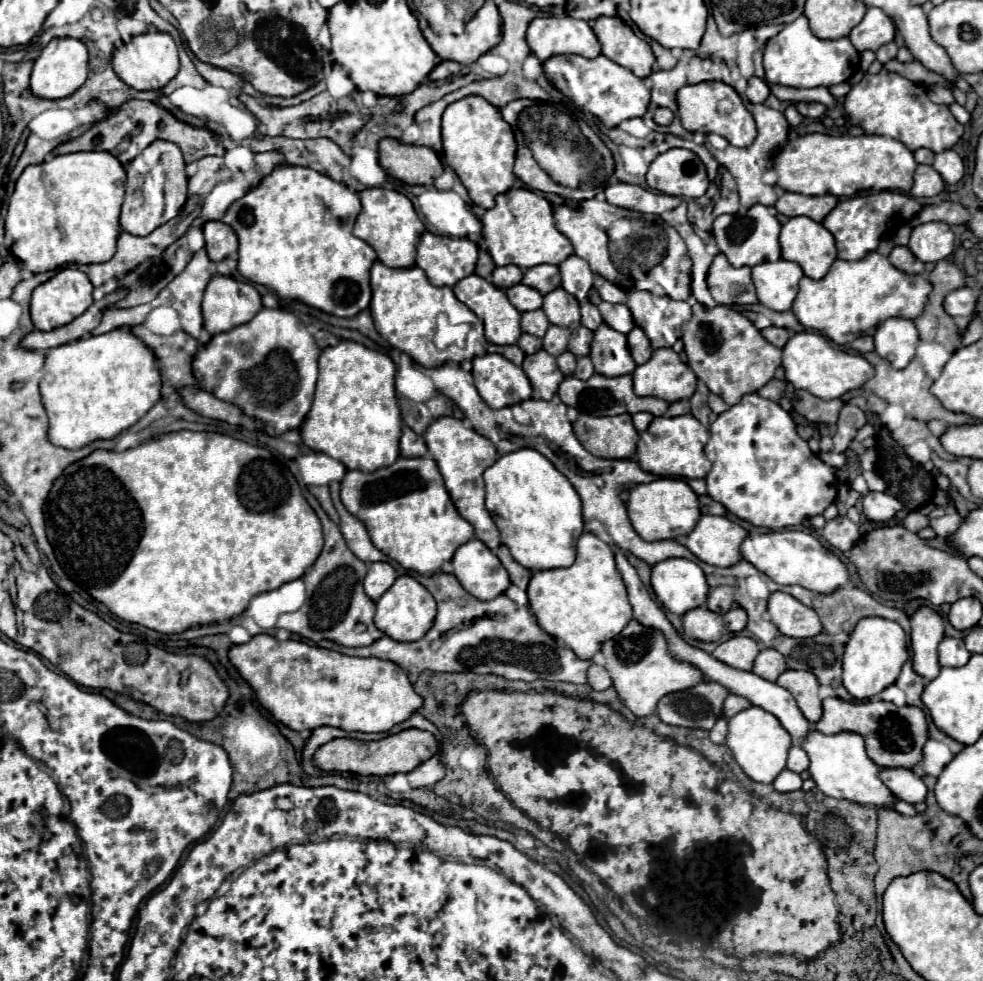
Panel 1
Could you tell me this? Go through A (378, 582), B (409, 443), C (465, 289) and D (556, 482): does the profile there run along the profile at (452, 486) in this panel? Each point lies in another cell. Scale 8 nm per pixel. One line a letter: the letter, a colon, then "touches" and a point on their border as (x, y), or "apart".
A: apart
B: touches (425, 444)
C: apart
D: touches (485, 504)

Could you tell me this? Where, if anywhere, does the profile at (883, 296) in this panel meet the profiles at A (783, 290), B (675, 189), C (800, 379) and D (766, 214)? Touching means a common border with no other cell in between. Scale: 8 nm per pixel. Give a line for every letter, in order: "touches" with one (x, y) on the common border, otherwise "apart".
A: touches (797, 292)
B: apart
C: touches (825, 337)
D: apart

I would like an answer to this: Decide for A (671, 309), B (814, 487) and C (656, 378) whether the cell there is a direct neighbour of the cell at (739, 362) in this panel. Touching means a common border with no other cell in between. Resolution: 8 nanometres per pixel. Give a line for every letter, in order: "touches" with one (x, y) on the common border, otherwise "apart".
A: touches (686, 321)
B: touches (743, 396)
C: touches (692, 371)

